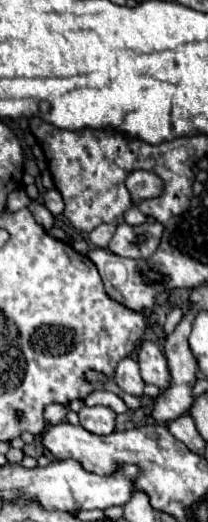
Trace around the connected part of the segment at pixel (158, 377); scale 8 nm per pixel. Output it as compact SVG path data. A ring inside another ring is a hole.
M141 341L139 343L137 361L139 361L141 377L145 383L153 383L159 389L165 389L169 385L167 361L165 361L161 349L153 341Z

